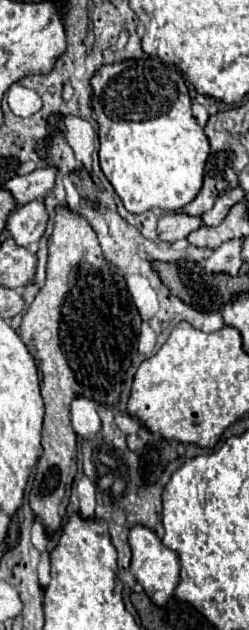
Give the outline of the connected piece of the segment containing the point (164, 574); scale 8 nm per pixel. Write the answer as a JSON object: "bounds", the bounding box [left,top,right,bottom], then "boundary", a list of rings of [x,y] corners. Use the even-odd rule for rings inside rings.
{"bounds":[128,525,180,605],"boundary":[[[136,525],[130,529],[130,535],[128,535],[128,541],[130,541],[130,549],[132,549],[132,561],[130,561],[130,573],[140,581],[140,585],[144,587],[146,595],[158,605],[166,605],[168,599],[174,595],[174,589],[176,585],[180,583],[180,561],[178,561],[178,555],[164,547],[162,541],[158,539],[158,535],[148,529],[148,527],[142,527],[142,525]]]}

